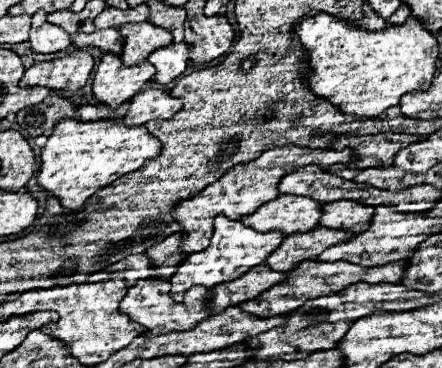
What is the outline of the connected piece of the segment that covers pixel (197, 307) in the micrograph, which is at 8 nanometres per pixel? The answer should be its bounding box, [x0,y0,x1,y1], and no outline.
[120,279,212,335]

